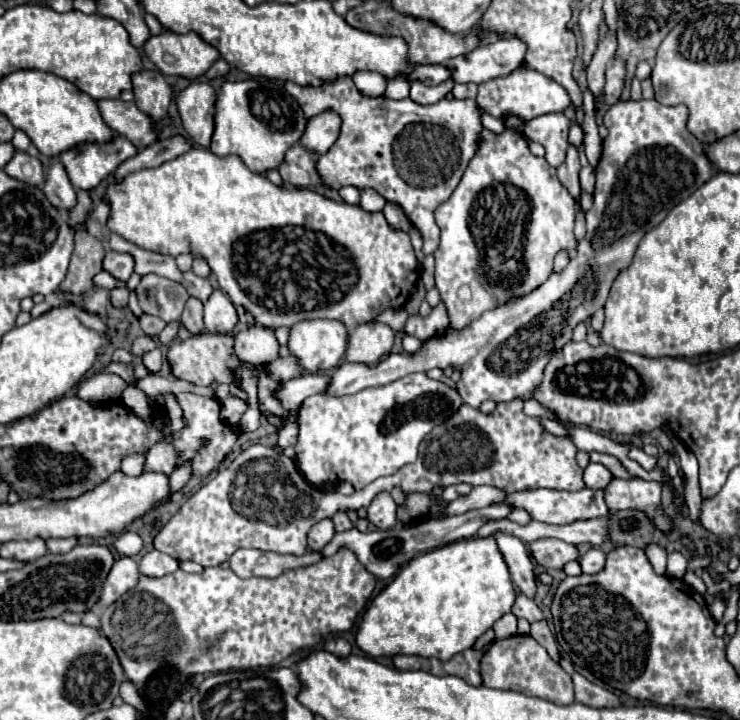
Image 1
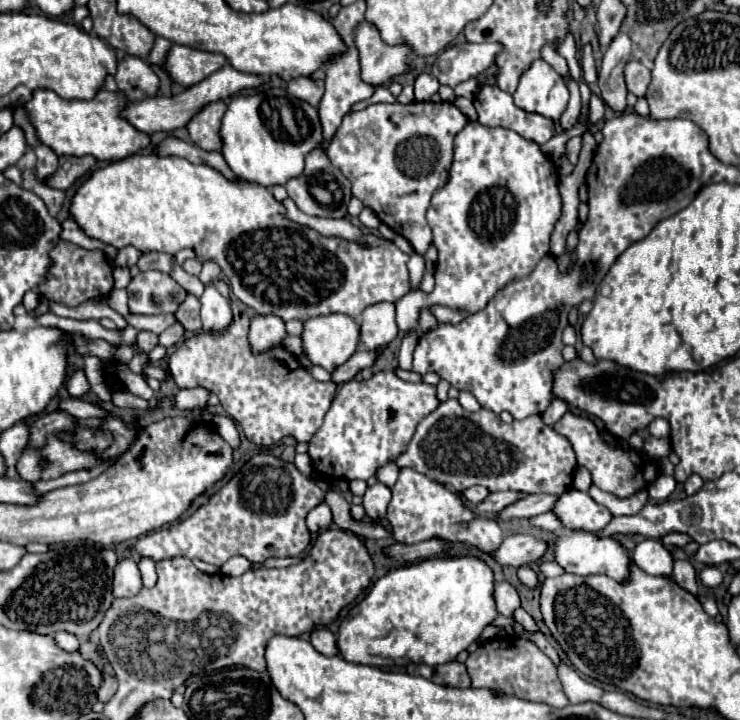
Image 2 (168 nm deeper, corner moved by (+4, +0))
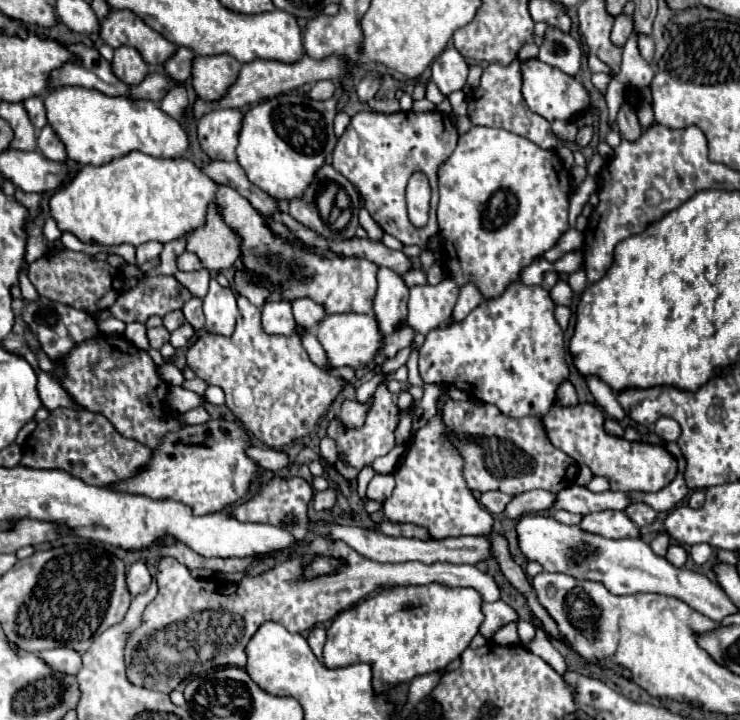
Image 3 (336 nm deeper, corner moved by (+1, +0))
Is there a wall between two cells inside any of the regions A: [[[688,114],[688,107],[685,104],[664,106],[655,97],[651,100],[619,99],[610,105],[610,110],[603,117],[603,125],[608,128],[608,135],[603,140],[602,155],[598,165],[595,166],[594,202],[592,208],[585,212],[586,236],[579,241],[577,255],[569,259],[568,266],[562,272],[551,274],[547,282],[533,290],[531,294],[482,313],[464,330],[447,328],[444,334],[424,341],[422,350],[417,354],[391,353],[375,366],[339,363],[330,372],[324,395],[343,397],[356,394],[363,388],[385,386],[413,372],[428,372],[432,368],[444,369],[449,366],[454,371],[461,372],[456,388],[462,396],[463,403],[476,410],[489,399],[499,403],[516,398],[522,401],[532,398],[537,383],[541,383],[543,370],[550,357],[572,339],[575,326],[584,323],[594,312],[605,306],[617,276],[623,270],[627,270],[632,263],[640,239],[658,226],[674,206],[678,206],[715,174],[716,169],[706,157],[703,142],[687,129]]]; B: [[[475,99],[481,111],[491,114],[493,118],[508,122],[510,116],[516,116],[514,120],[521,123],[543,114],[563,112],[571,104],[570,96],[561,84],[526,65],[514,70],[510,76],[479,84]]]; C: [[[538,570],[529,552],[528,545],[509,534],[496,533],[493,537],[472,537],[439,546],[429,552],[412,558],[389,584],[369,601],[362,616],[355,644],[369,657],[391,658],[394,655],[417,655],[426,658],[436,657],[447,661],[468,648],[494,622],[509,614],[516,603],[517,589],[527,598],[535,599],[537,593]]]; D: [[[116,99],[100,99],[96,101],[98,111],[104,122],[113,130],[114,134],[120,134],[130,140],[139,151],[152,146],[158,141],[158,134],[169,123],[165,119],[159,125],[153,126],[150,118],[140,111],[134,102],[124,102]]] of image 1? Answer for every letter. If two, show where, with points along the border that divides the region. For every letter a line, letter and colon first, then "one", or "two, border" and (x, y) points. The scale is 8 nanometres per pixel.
A: one
B: one
C: two, border (493, 536), (510, 571), (509, 575), (515, 589)
D: one

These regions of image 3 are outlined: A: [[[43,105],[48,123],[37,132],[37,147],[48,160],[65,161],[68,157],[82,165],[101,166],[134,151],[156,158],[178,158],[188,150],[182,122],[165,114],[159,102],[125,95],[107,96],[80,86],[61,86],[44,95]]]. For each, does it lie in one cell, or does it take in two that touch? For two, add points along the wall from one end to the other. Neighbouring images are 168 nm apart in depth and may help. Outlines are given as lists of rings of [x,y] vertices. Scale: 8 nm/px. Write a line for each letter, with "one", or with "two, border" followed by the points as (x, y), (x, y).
A: two, border (48, 122), (54, 134), (64, 145), (65, 153), (68, 156)

